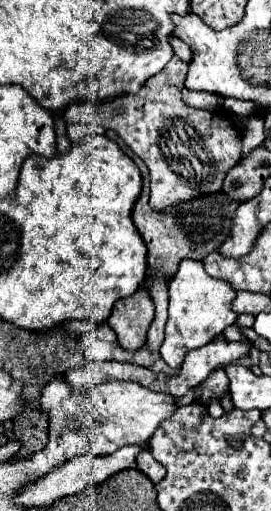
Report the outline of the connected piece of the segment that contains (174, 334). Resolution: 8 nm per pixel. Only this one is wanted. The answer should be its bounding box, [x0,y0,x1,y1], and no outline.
[159,261,237,369]

